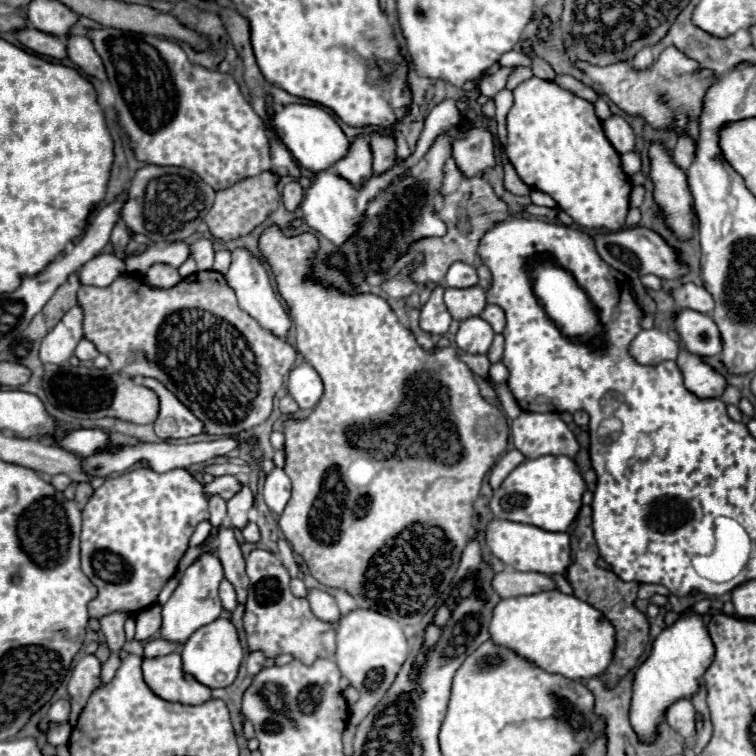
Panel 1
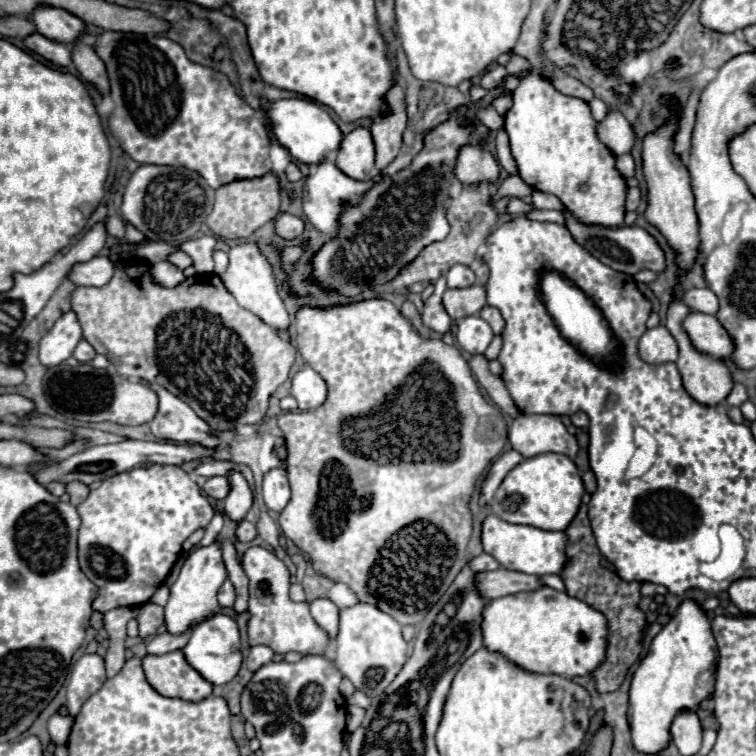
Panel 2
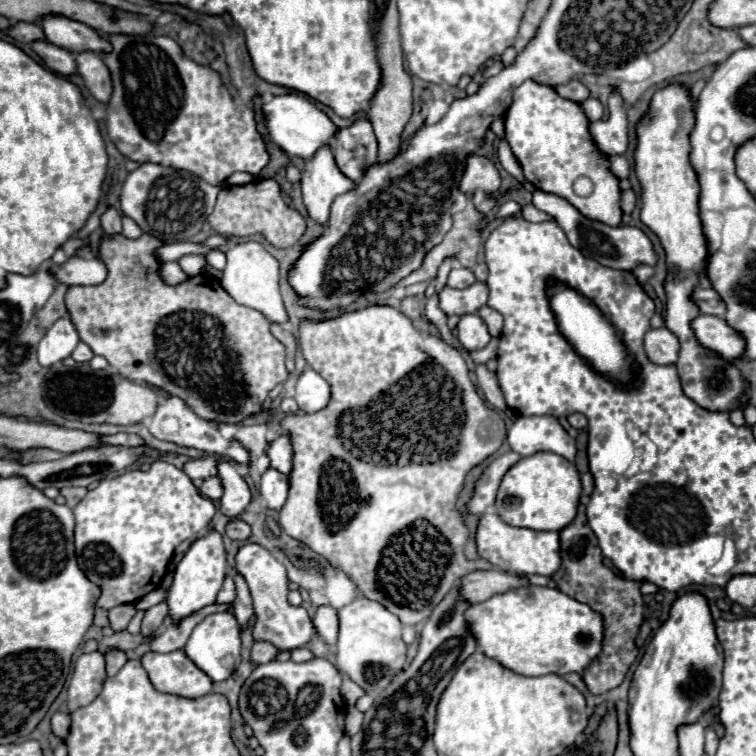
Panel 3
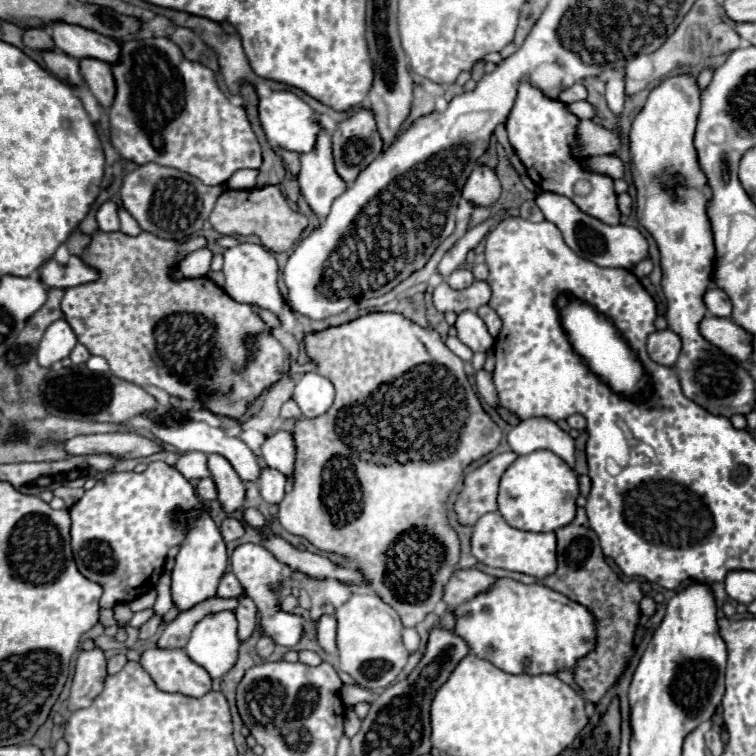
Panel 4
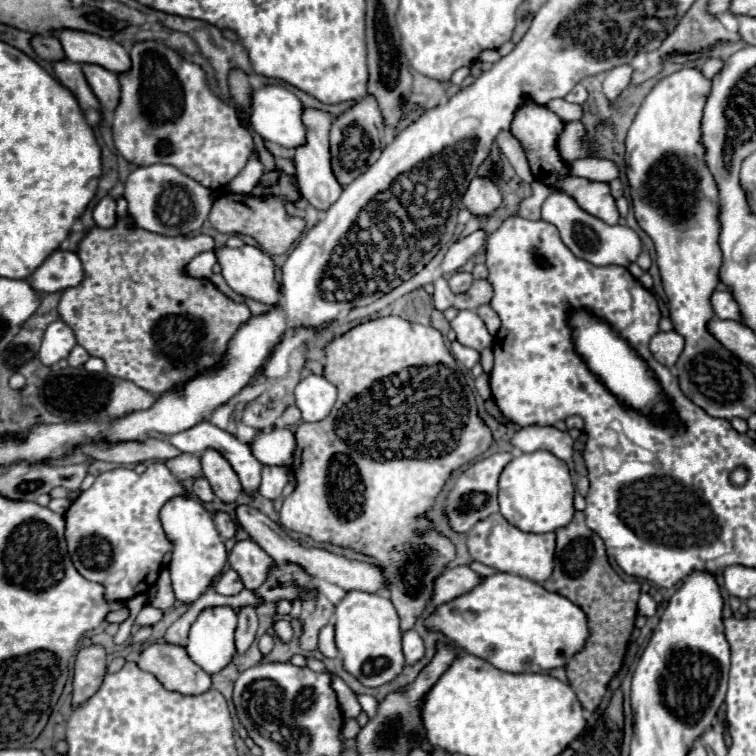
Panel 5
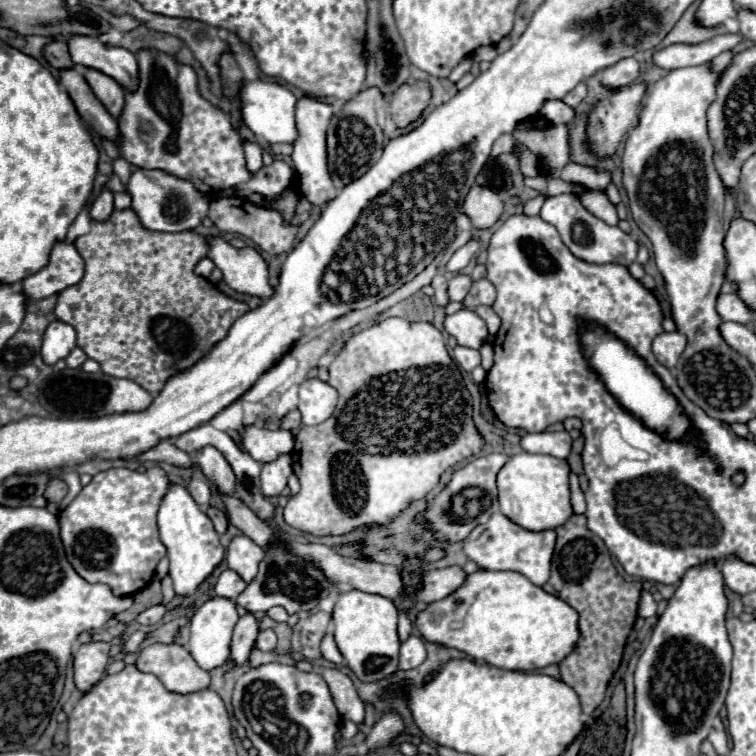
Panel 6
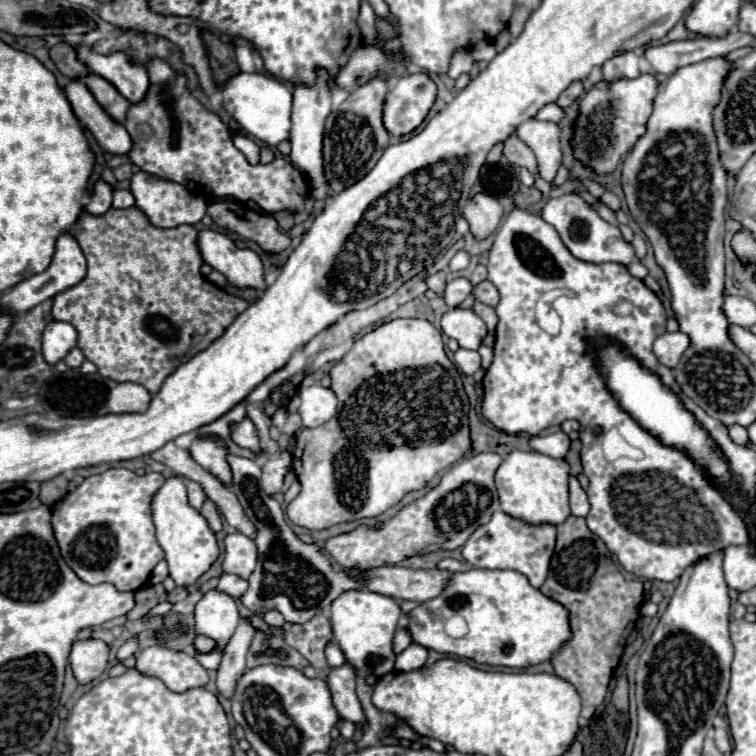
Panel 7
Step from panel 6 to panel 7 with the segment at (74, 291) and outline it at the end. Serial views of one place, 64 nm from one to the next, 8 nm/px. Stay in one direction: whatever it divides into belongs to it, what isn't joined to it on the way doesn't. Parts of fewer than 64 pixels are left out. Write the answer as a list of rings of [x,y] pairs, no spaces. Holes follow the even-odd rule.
[[[110,208],[104,216],[92,216],[88,214],[84,220],[78,222],[80,226],[80,232],[76,236],[76,242],[80,244],[84,256],[86,256],[86,262],[88,262],[88,274],[84,276],[82,282],[78,282],[76,286],[60,292],[54,296],[54,306],[52,306],[52,316],[54,320],[62,320],[62,322],[70,322],[76,332],[78,332],[78,348],[84,352],[86,360],[94,362],[98,366],[98,372],[110,380],[116,380],[116,382],[136,382],[136,384],[142,384],[152,396],[160,390],[162,382],[166,380],[166,376],[170,376],[180,364],[188,362],[194,354],[198,354],[200,350],[208,348],[208,344],[212,344],[216,338],[220,338],[224,334],[224,330],[232,324],[232,320],[244,312],[248,308],[248,302],[242,300],[242,298],[236,298],[236,296],[230,296],[226,294],[222,288],[214,286],[212,282],[208,282],[202,274],[200,274],[200,266],[202,266],[202,256],[200,256],[200,250],[196,248],[196,238],[198,238],[198,232],[194,226],[180,226],[180,228],[170,228],[170,230],[164,230],[164,228],[156,228],[148,222],[148,218],[138,210],[138,208],[126,208],[126,210],[116,210],[116,208]]]

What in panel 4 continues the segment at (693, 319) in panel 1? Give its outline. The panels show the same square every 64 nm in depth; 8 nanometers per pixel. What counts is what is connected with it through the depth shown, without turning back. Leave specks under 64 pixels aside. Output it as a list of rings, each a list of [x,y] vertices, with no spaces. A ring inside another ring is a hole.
[[[704,316],[698,324],[700,334],[704,340],[708,340],[712,346],[720,348],[724,354],[728,354],[734,360],[750,360],[754,354],[752,348],[752,336],[744,332],[740,326],[736,326],[730,318],[718,318],[718,316]]]

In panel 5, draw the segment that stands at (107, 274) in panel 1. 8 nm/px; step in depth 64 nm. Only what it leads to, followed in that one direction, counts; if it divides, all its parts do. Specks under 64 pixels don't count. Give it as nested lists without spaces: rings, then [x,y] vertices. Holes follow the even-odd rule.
[[[56,250],[32,274],[32,286],[38,292],[62,292],[84,280],[84,268],[76,252]]]

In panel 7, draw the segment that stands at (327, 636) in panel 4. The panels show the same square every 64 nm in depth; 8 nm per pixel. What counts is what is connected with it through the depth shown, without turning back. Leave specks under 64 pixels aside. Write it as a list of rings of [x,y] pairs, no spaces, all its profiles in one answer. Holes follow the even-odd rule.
[[[328,642],[326,644],[326,660],[328,660],[328,664],[332,666],[332,668],[336,668],[336,666],[342,666],[344,662],[346,662],[346,658],[344,658],[344,654],[342,654],[342,650],[334,644],[334,642]]]

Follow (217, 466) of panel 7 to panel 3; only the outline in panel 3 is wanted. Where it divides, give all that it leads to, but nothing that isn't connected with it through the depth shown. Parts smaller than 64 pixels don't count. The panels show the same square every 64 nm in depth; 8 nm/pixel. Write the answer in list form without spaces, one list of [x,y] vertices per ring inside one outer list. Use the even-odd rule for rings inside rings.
[[[222,460],[218,464],[218,476],[220,476],[222,486],[224,486],[224,496],[220,500],[220,510],[228,518],[236,518],[250,504],[250,498],[252,498],[250,488],[248,488],[246,480],[238,474],[234,464],[228,462],[228,460]]]

